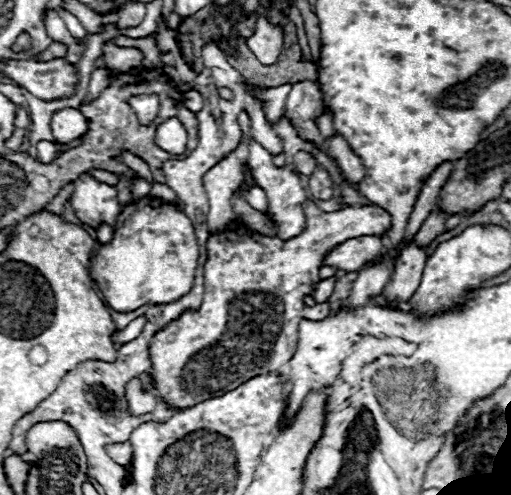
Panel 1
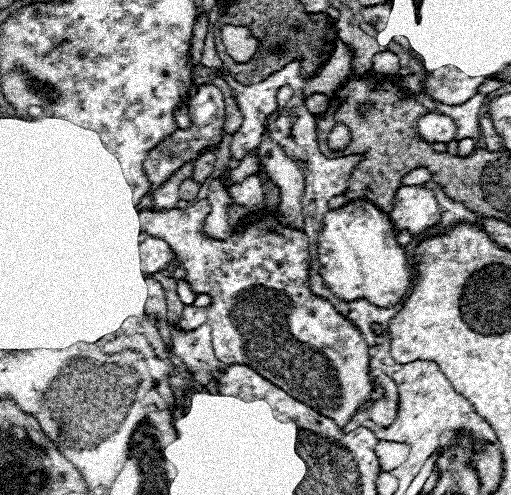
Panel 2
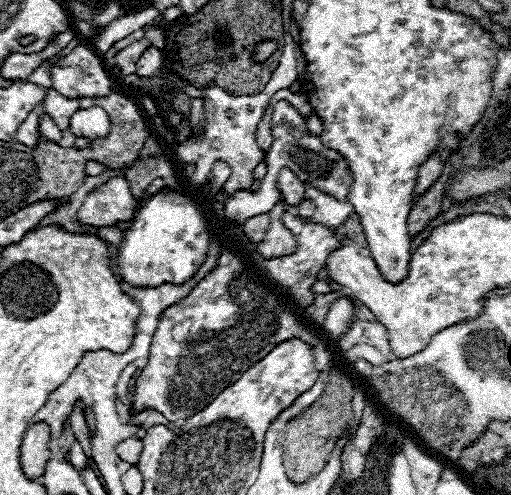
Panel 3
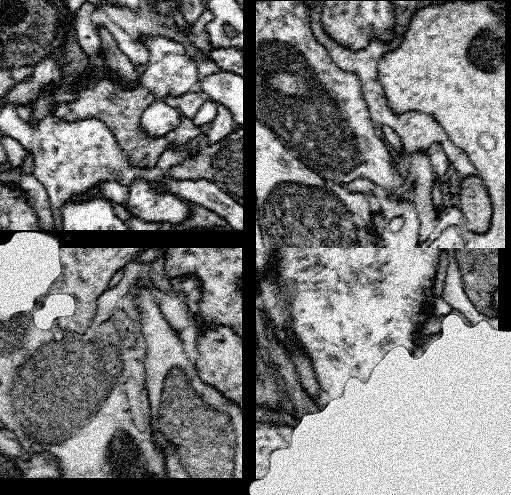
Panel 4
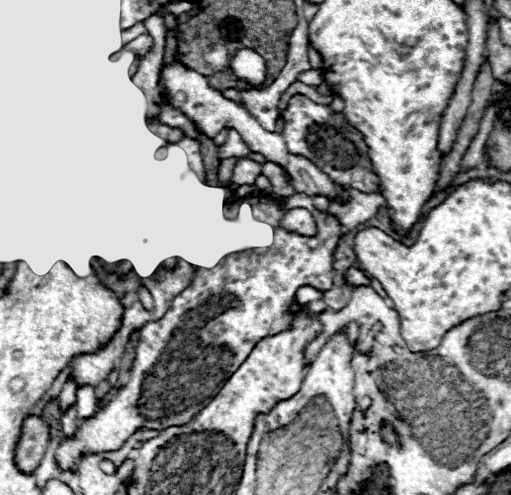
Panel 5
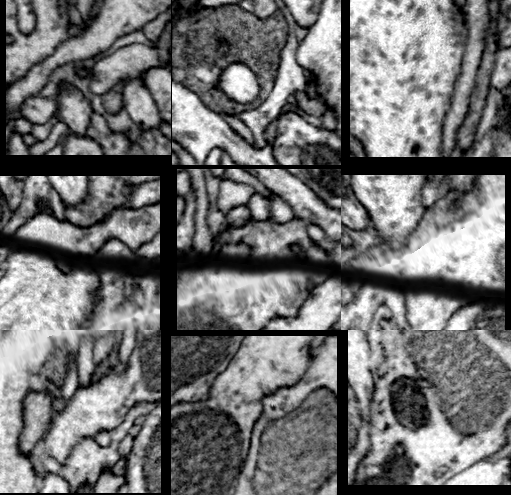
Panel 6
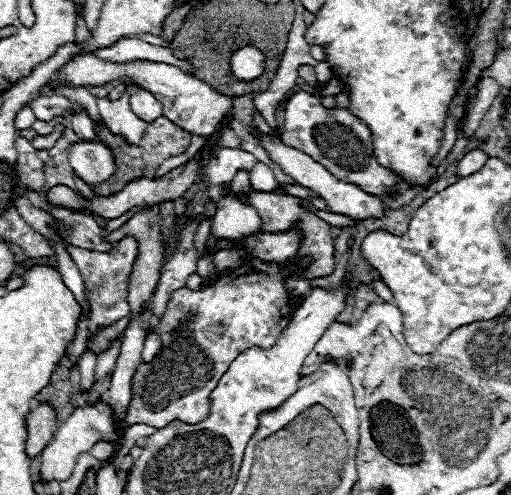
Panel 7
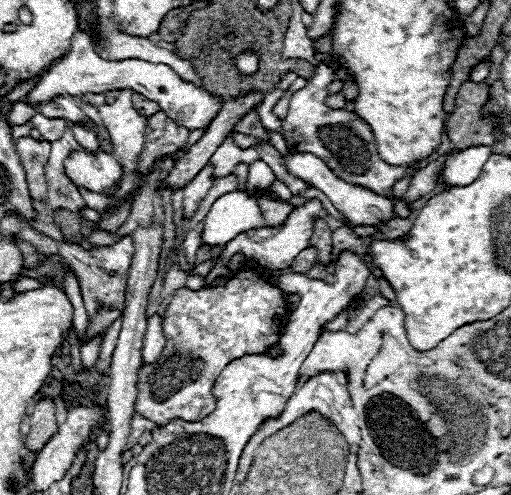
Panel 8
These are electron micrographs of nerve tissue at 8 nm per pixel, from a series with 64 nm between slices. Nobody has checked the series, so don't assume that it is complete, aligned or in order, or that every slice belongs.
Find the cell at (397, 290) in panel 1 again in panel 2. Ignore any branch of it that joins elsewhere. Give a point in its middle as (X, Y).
(97, 78)

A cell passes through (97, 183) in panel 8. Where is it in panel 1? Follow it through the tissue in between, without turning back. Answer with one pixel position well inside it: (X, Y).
(67, 125)

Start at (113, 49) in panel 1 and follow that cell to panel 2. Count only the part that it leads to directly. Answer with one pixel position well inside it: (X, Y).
(386, 63)

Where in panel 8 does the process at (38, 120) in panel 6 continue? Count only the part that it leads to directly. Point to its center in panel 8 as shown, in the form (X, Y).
(62, 107)

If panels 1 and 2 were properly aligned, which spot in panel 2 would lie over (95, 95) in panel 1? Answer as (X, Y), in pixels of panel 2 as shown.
(415, 95)

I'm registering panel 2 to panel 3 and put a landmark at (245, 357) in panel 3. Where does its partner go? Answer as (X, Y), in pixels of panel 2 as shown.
(280, 370)

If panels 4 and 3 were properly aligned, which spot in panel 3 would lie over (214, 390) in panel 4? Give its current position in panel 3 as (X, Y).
(301, 391)

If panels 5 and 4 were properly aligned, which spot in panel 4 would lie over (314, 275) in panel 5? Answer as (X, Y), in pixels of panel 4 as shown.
(182, 258)

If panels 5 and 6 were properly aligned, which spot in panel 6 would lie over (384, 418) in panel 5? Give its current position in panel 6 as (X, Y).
(401, 387)

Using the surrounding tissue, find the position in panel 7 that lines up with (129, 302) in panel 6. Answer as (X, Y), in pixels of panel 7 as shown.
(139, 316)

